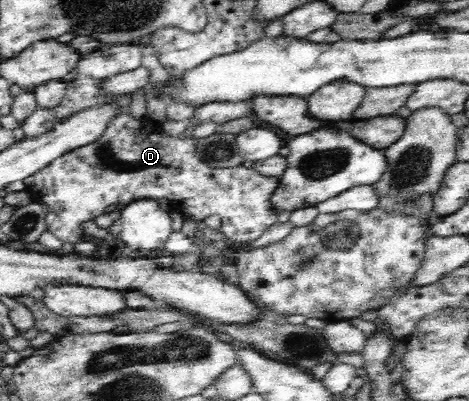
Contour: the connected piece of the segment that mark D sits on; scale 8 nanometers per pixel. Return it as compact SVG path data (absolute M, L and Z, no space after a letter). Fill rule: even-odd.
M78 74L71 81L66 82L66 90L64 98L60 101L60 105L52 110L41 110L36 108L34 114L30 114L24 122L25 136L32 138L37 134L47 131L54 123L60 122L68 115L76 114L76 111L84 110L84 107L94 106L98 103L114 102L122 105L122 114L108 126L108 130L104 132L104 136L84 148L78 148L70 154L64 154L62 158L54 160L50 166L46 166L44 170L40 170L34 174L34 181L31 191L35 195L35 200L42 203L46 207L45 230L50 230L58 240L73 244L78 247L83 242L95 244L96 248L104 246L103 240L96 236L89 236L84 232L84 224L86 222L94 222L98 216L106 214L106 208L115 204L126 205L136 199L160 200L166 198L177 208L177 210L185 216L190 216L196 220L204 220L208 216L218 216L220 218L220 232L226 238L238 242L248 242L257 239L264 234L272 224L277 222L278 214L271 212L271 204L269 204L269 196L277 187L278 178L268 178L261 174L256 174L255 170L243 165L234 166L234 168L212 168L208 164L202 162L195 152L193 145L196 138L179 138L166 136L159 125L151 122L145 117L135 118L130 113L130 104L132 94L126 96L116 96L116 98L106 98L99 90L100 80L86 77Z

